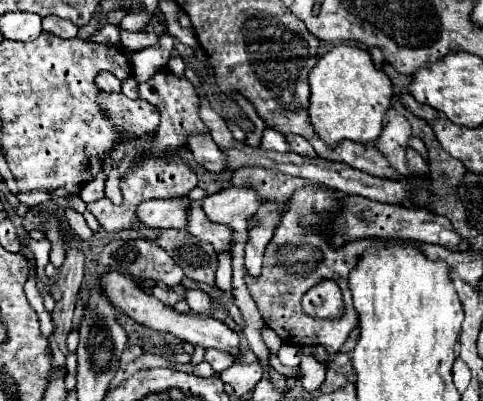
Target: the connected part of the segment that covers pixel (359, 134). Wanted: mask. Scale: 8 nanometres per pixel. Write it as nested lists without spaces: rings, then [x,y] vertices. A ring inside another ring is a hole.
[[[349,45],[333,47],[329,53],[319,57],[319,63],[309,75],[309,85],[309,121],[327,147],[333,149],[345,139],[367,145],[381,135],[385,113],[391,107],[393,85],[389,77],[373,65],[367,51]]]

